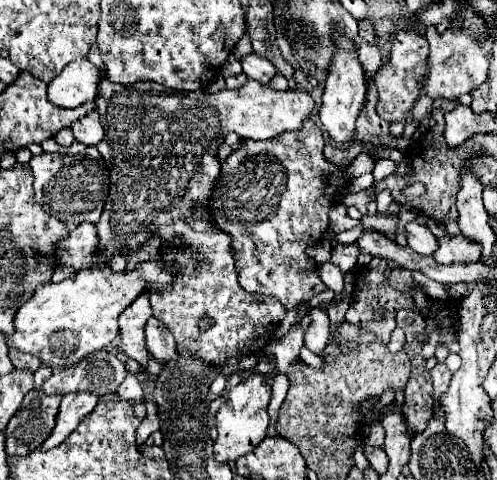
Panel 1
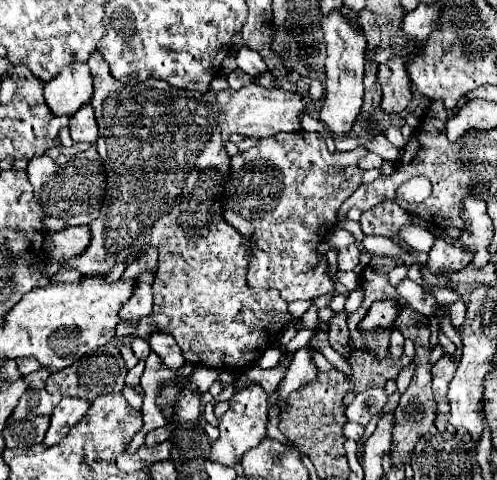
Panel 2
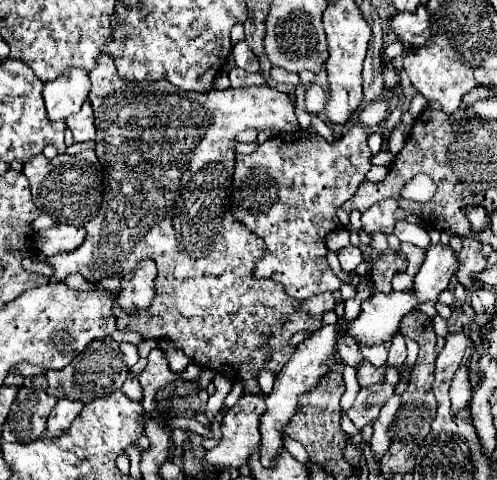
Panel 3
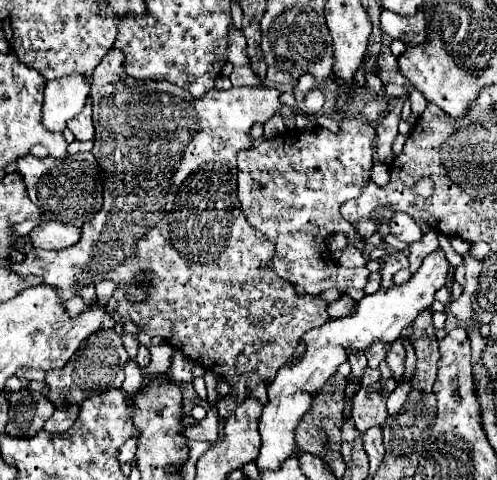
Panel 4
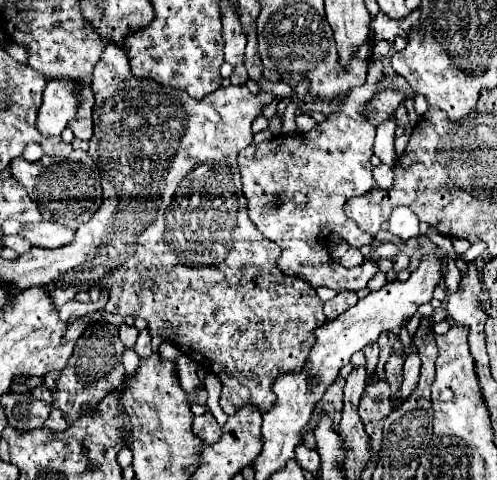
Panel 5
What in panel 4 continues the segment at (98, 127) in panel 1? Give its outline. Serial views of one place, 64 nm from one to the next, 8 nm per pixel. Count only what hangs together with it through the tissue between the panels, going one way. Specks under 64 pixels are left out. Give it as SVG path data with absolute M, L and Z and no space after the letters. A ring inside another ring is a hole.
M86 100L84 110L68 122L68 128L76 136L76 140L92 140L94 138L94 128L92 128L92 100Z

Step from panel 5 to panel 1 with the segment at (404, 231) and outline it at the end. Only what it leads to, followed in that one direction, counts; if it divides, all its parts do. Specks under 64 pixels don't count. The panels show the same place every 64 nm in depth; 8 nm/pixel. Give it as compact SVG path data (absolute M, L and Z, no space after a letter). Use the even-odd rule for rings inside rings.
M418 222L406 224L406 238L408 238L408 246L418 254L430 256L438 248L436 236L424 224L418 224Z

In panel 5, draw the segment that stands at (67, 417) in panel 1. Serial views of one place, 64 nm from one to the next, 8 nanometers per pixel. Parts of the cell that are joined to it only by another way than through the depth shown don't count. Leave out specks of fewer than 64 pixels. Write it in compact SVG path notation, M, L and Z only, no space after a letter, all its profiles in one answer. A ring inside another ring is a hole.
M52 408L52 412L50 412L48 420L44 422L44 426L46 426L46 428L50 428L52 432L60 432L60 430L66 430L66 428L68 428L68 424L64 422L62 412L60 412L58 408Z

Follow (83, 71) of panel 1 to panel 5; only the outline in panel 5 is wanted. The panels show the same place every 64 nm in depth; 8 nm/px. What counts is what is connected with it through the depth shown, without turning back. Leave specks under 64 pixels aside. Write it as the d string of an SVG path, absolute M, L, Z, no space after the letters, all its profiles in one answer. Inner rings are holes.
M72 78L48 80L44 90L44 102L36 118L36 128L42 136L60 136L68 122L76 116L76 90L78 84Z

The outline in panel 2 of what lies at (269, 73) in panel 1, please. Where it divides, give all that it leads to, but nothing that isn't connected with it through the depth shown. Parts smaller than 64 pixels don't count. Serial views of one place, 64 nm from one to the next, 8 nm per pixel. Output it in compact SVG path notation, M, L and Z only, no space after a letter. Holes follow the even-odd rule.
M242 46L236 54L236 64L240 70L244 70L246 74L252 74L252 76L258 76L262 72L266 72L266 64L264 60L260 58L258 52L250 50L248 46Z

